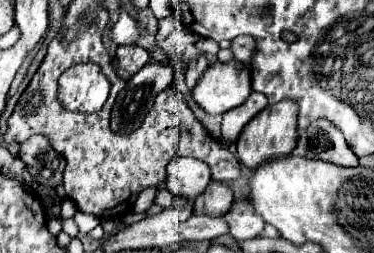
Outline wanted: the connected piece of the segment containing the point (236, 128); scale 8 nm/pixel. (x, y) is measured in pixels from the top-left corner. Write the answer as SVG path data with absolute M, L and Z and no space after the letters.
M251 92L251 98L247 98L247 102L243 102L243 106L237 106L235 110L229 110L227 114L223 114L223 122L221 122L221 136L227 144L233 144L237 140L237 136L241 134L241 130L245 128L245 124L259 114L259 110L263 110L267 106L267 98L259 92Z

